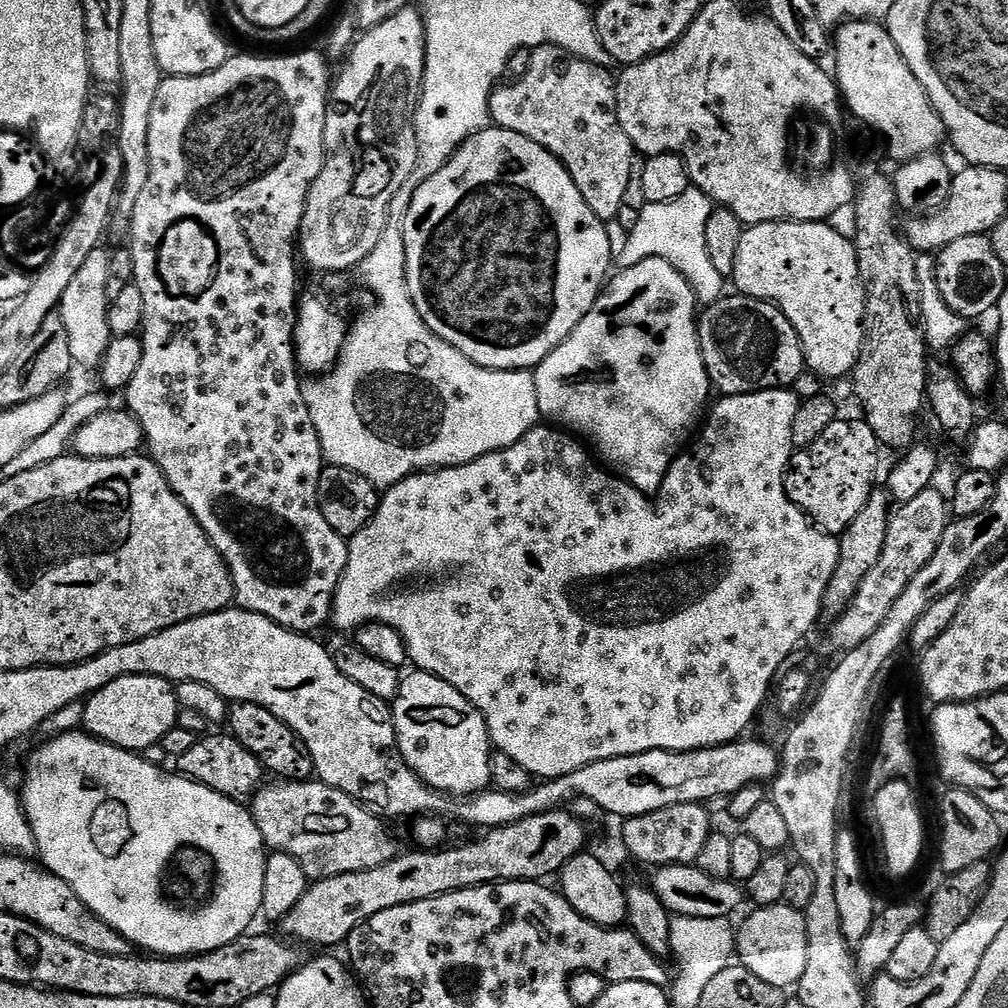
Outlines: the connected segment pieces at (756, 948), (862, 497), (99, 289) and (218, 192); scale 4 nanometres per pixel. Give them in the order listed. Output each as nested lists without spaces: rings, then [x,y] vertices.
[[[786,903],[772,904],[768,908],[757,907],[756,912],[752,912],[744,920],[744,925],[739,925],[736,933],[736,956],[739,963],[746,970],[758,974],[762,982],[770,982],[770,986],[791,989],[790,986],[799,985],[802,974],[806,971],[806,922],[803,912],[794,910]]]
[[[838,418],[830,422],[830,427],[816,441],[810,442],[810,446],[793,451],[788,460],[788,473],[784,475],[786,494],[817,528],[839,537],[848,529],[850,522],[862,514],[862,506],[866,506],[877,487],[880,452],[881,442],[874,430],[870,430],[867,420]]]
[[[101,246],[86,258],[82,270],[70,282],[66,294],[62,294],[62,302],[58,309],[62,322],[66,322],[66,334],[70,334],[70,354],[73,365],[84,368],[99,369],[104,362],[108,345],[114,337],[108,325],[108,302],[106,294],[106,270],[110,270],[110,252]]]
[[[300,52],[297,56],[272,56],[269,60],[264,56],[233,55],[218,70],[214,70],[210,74],[169,76],[165,78],[158,86],[158,98],[154,98],[154,110],[150,110],[150,178],[146,178],[146,186],[142,189],[142,194],[138,194],[138,198],[134,202],[134,214],[132,215],[132,227],[130,229],[130,247],[134,254],[134,274],[136,275],[134,283],[138,286],[138,290],[142,290],[146,314],[144,315],[142,329],[142,343],[144,346],[142,362],[138,362],[138,371],[134,373],[134,378],[130,378],[126,389],[126,395],[128,395],[127,411],[131,412],[132,417],[142,426],[147,455],[162,470],[162,474],[170,482],[170,486],[176,491],[178,498],[182,498],[182,502],[186,502],[186,506],[194,514],[194,518],[198,518],[202,530],[206,530],[206,534],[210,538],[212,545],[218,550],[218,554],[222,554],[234,582],[235,603],[239,607],[246,609],[247,612],[262,614],[266,618],[273,620],[274,623],[281,624],[282,627],[301,634],[315,633],[315,628],[320,628],[323,624],[327,625],[331,621],[332,603],[340,579],[344,577],[349,545],[349,541],[345,537],[339,536],[334,530],[330,530],[330,522],[326,522],[326,518],[322,518],[318,506],[318,482],[322,470],[326,466],[326,461],[324,451],[320,448],[318,430],[314,430],[314,418],[310,418],[310,410],[304,401],[302,379],[300,380],[301,373],[298,371],[298,361],[294,347],[294,337],[298,323],[298,295],[296,296],[298,237],[304,211],[306,210],[306,202],[310,194],[310,186],[314,186],[318,174],[322,174],[322,166],[324,165],[324,131],[326,130],[326,110],[328,109],[329,95],[330,76],[328,80],[328,64],[324,61],[324,56],[320,52]]]

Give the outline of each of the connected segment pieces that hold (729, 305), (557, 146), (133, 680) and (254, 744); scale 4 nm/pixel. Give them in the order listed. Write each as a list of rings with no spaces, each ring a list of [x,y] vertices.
[[[725,294],[718,302],[707,305],[699,313],[696,329],[711,387],[715,391],[717,388],[724,396],[765,392],[771,388],[791,389],[796,379],[806,371],[802,342],[794,326],[790,326],[790,318],[786,318],[786,314],[782,314],[782,310],[776,305],[765,300],[755,300],[739,294]]]
[[[544,44],[533,51],[530,70],[522,78],[501,83],[488,99],[491,123],[538,142],[560,161],[586,198],[586,206],[605,222],[615,220],[622,210],[631,167],[638,159],[618,122],[616,76],[608,71],[605,65],[578,58],[570,50]]]
[[[127,676],[102,686],[83,701],[83,731],[107,744],[125,748],[127,752],[147,753],[147,748],[156,748],[160,740],[177,727],[178,713],[181,709],[176,700],[173,681],[157,676]]]
[[[241,700],[231,705],[226,717],[226,728],[235,740],[242,742],[250,754],[258,758],[265,773],[282,780],[310,780],[313,779],[316,767],[312,761],[310,750],[306,742],[282,718],[270,714],[270,710],[261,704],[254,704],[250,700]]]

